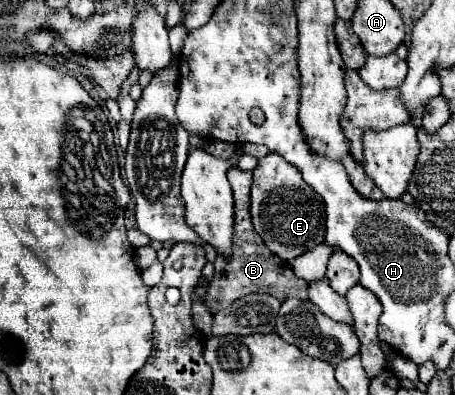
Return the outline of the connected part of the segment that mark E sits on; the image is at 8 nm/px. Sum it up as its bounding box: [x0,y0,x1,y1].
[252,153,326,261]

